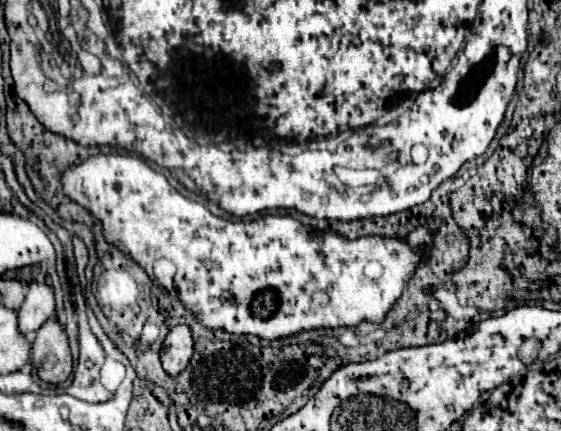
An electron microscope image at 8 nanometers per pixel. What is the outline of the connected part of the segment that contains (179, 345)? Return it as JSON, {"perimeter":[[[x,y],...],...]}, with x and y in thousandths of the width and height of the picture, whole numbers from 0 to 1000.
{"perimeter":[[[328,752],[307,761],[289,798],[289,817],[285,817],[289,854],[303,872],[317,872],[335,849],[342,817],[346,817],[346,794],[339,761]]]}

